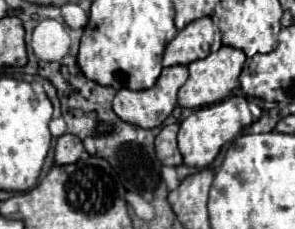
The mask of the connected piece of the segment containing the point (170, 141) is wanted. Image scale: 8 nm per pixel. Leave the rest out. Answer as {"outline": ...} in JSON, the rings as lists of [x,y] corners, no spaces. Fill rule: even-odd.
{"outline":[[[179,124],[163,126],[163,130],[161,130],[159,136],[155,138],[157,158],[159,158],[161,164],[165,164],[165,166],[179,166],[179,164],[183,164],[181,152],[179,152],[179,148],[177,148],[177,130],[179,130]]]}

